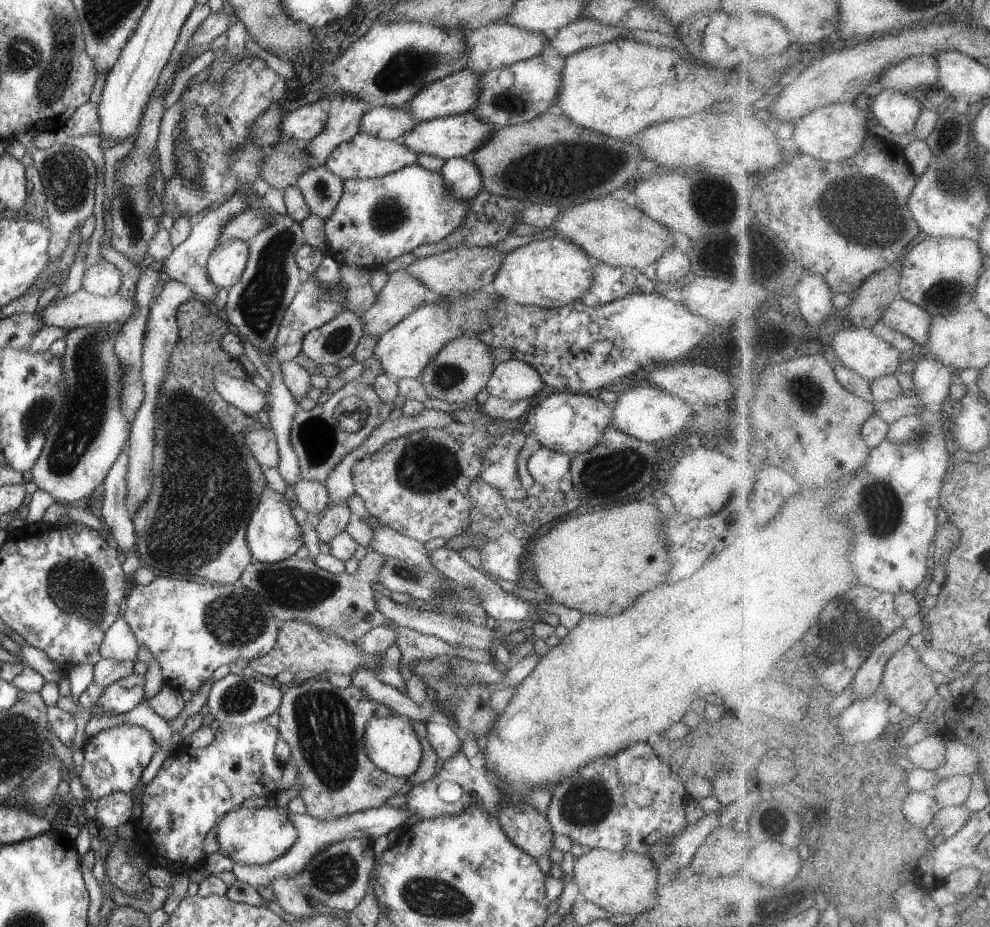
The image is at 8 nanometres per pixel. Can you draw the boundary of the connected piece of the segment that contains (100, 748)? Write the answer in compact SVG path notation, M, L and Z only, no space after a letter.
M127 723L103 729L94 736L88 735L82 749L84 766L78 773L82 785L90 792L91 803L108 794L132 791L140 783L142 773L152 760L156 748L157 743L148 730Z

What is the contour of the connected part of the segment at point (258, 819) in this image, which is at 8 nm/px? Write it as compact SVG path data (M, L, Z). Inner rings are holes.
M235 807L226 812L218 825L216 839L219 853L228 856L234 864L266 865L283 856L296 842L298 832L290 816L280 808Z

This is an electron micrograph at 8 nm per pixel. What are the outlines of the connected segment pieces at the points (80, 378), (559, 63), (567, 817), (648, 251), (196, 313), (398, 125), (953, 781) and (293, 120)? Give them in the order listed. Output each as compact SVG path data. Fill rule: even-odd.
M89 325L66 330L64 368L64 400L58 418L46 434L44 449L30 470L38 489L48 492L62 505L92 496L103 484L110 468L120 458L130 438L131 425L120 410L122 364L110 340L113 329Z
M544 52L529 60L490 70L480 76L480 94L473 113L478 120L492 126L510 127L544 116L553 110L560 94L560 78L565 58Z
M650 742L590 762L576 776L556 784L551 792L546 818L553 833L567 836L572 844L582 847L644 855L654 842L686 830L685 784L658 758Z
M610 195L590 198L580 206L572 206L566 212L562 210L558 220L554 220L554 228L558 237L580 246L592 260L612 267L631 267L643 271L656 264L674 247L674 234L664 224Z
M200 298L182 304L176 321L180 338L168 360L166 378L156 400L154 484L148 502L132 515L136 530L134 550L149 570L160 570L168 575L200 576L216 586L236 585L242 572L254 562L246 542L246 528L267 484L261 465L244 442L244 432L260 427L261 421L226 403L214 388L214 378L220 372L249 379L239 360L231 358L220 345L222 336L233 329L218 318L211 304Z
M386 106L370 108L360 120L359 130L382 140L396 141L419 124L410 116L412 114L406 109Z
M955 775L944 777L930 793L934 798L938 798L941 808L964 806L972 795L973 787L972 775Z
M319 100L292 112L286 112L280 132L282 138L289 138L292 142L306 144L318 136L326 124L327 102Z

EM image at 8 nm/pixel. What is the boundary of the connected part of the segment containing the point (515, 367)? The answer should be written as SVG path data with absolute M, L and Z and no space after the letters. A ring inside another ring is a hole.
M511 359L494 364L486 388L491 397L518 402L536 397L544 387L540 374L534 368Z

